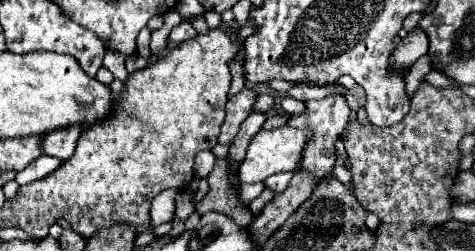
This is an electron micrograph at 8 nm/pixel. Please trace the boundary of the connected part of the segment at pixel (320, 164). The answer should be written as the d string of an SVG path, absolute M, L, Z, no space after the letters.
M327 96L323 100L311 100L307 102L307 112L301 116L291 116L289 126L297 126L297 128L309 128L313 132L313 140L307 146L305 158L301 162L301 168L311 168L311 172L315 172L321 180L327 176L333 176L333 164L335 164L335 140L341 136L341 132L345 130L347 122L349 122L349 114L351 108L347 106L343 96Z

